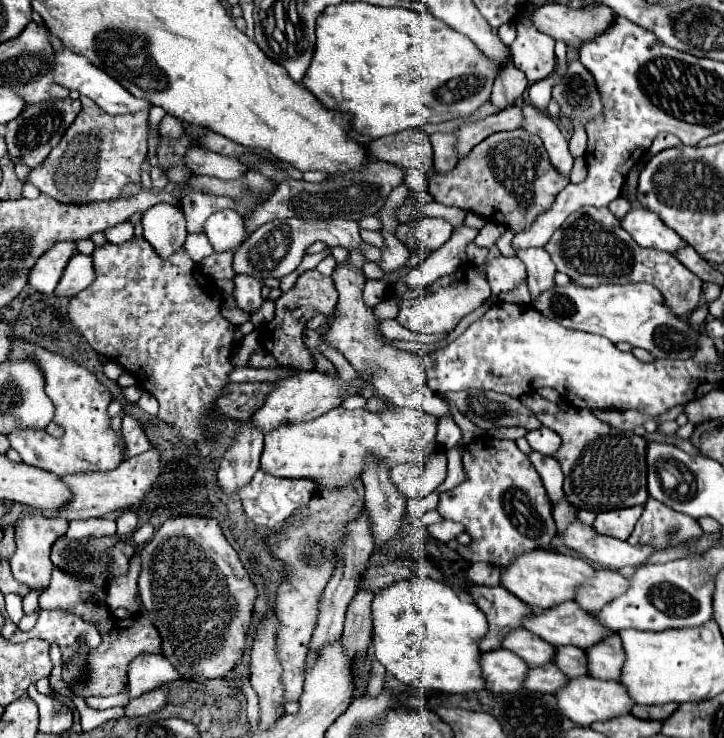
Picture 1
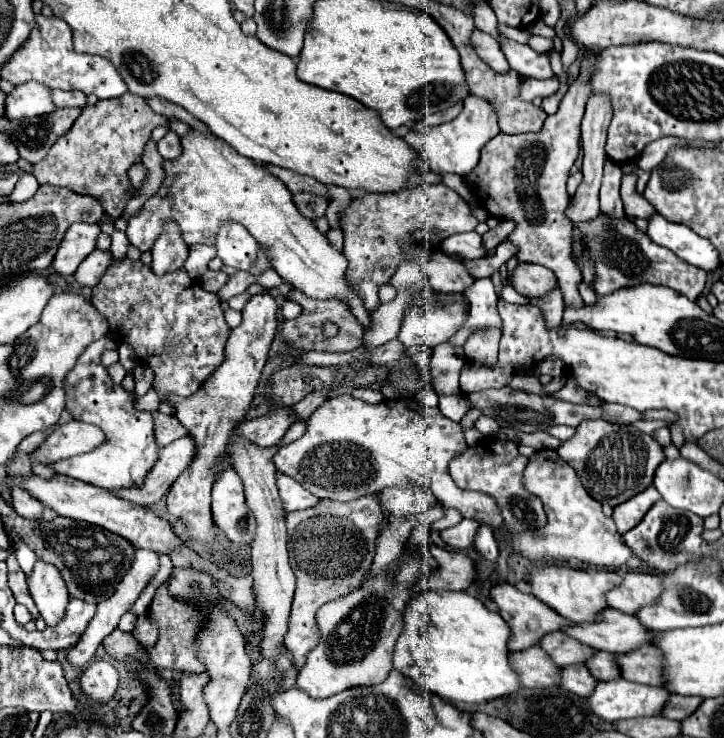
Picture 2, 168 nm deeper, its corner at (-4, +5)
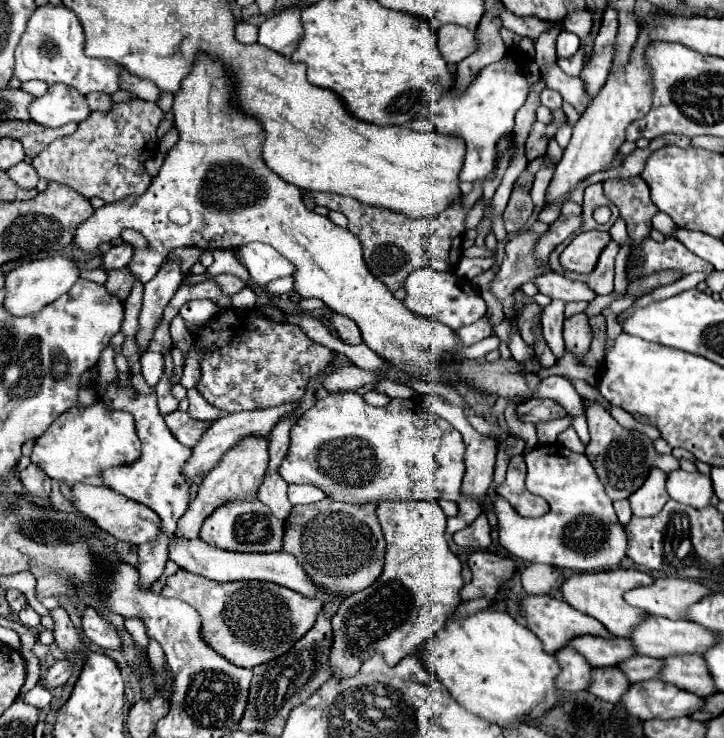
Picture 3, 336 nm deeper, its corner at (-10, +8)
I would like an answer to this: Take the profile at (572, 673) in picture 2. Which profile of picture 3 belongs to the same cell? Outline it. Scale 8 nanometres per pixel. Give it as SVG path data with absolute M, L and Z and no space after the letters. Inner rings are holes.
M594 667L592 669L592 681L588 685L588 691L608 703L618 703L620 695L624 693L624 687L628 687L628 679L616 671L616 667Z

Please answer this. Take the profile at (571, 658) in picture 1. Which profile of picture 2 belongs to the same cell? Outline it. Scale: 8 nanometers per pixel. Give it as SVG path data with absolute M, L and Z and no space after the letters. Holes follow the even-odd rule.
M598 650L594 654L594 658L590 662L586 662L586 666L592 672L592 676L596 676L598 680L614 680L614 678L620 678L618 666L614 666L614 654L610 654L610 652Z

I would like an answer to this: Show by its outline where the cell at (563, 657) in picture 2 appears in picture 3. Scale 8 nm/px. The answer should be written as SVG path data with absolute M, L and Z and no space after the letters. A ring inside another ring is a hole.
M578 635L568 643L576 649L592 667L614 667L620 659L628 659L628 655L636 655L632 647L628 647L628 639L622 637L594 637L594 635Z

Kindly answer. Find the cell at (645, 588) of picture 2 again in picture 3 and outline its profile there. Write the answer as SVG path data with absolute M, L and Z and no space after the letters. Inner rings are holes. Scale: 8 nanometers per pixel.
M658 577L648 587L636 587L624 593L624 599L644 609L650 615L660 615L668 619L680 619L686 607L700 601L700 597L708 595L702 583L694 579L680 579L680 577Z

